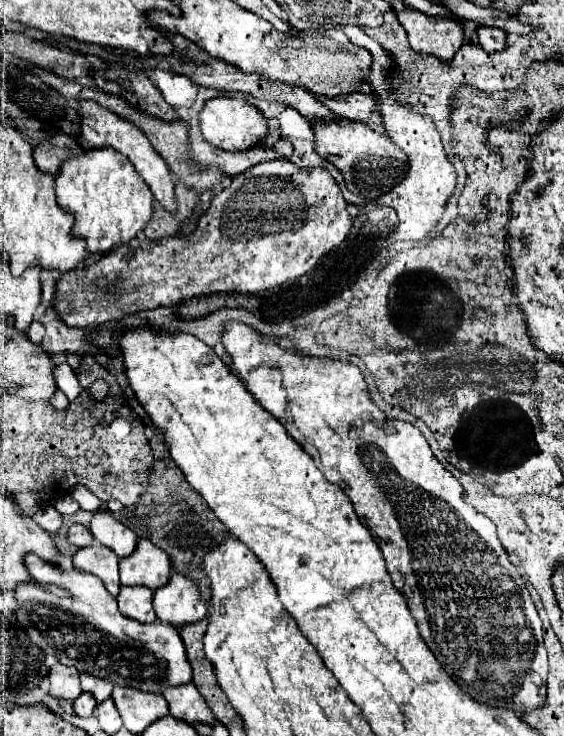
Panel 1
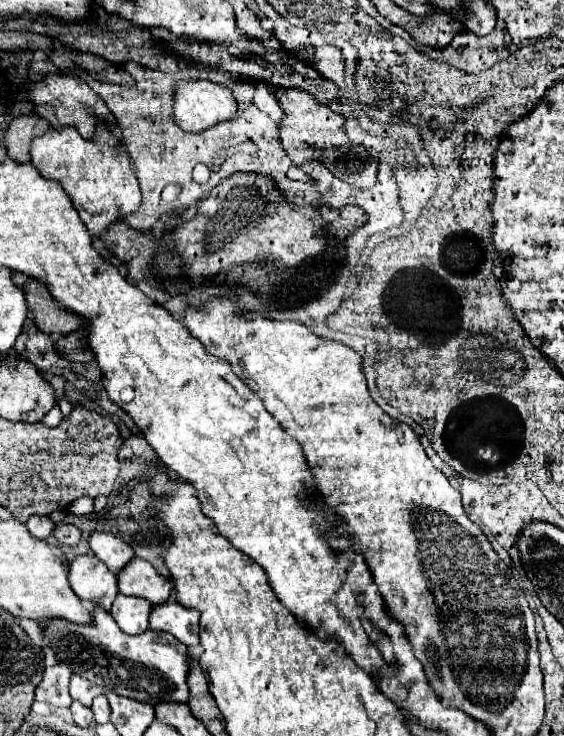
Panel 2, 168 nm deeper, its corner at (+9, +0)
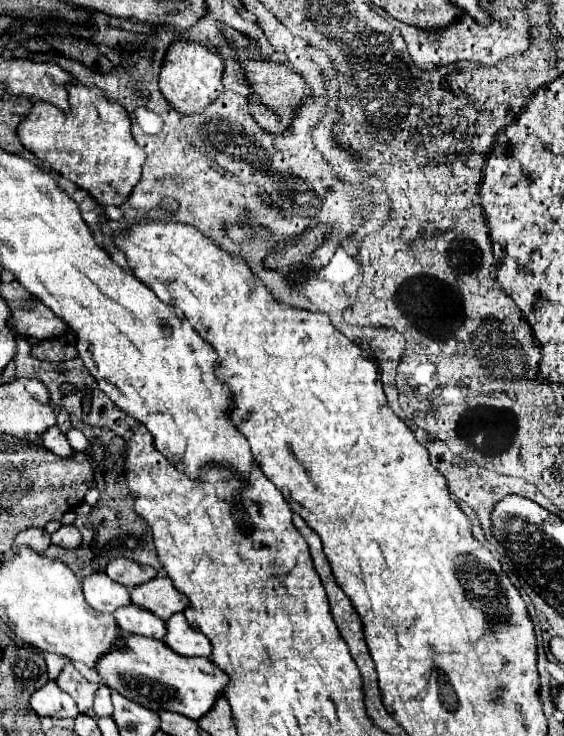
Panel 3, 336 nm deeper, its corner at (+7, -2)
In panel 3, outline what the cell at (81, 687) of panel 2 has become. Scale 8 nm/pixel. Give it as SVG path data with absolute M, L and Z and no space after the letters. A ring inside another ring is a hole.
M70 662L62 668L62 672L58 674L56 678L56 684L60 690L64 690L66 694L70 694L76 704L78 704L78 710L80 714L88 714L88 716L94 716L94 710L92 710L92 700L94 700L94 694L96 690L104 684L104 680L92 672L78 672Z

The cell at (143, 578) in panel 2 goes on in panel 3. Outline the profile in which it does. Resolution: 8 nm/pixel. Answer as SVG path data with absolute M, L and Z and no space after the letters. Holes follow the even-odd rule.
M158 576L138 588L132 590L132 602L136 606L146 608L160 620L168 620L176 612L184 612L190 604L190 600L180 594L174 586L172 580L166 576Z

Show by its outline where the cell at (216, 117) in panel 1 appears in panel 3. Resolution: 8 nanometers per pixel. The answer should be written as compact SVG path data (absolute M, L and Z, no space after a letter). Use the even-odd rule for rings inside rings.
M174 42L164 56L164 66L160 70L160 90L178 112L200 114L222 92L222 74L224 64L218 52L200 42Z

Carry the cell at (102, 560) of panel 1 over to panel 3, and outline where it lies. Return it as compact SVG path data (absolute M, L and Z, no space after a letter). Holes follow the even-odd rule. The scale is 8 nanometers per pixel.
M104 572L86 576L82 580L82 588L84 588L86 602L98 612L112 614L116 608L128 606L132 602L128 588L110 580Z

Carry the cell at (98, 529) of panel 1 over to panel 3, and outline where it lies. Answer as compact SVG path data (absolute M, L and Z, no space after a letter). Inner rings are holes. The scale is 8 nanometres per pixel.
M116 558L108 564L106 568L106 574L114 580L114 582L120 582L124 584L126 588L134 588L134 586L140 586L152 578L158 576L158 572L150 566L142 566L142 564L136 564L132 560L126 560L126 558Z

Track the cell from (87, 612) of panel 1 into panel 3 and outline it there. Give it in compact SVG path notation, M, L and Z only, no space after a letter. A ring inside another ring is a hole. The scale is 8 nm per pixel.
M124 634L126 648L114 648L102 660L98 660L96 672L108 682L108 686L132 702L142 704L148 710L170 710L184 714L192 720L200 720L216 700L224 696L228 674L222 672L210 658L184 658L170 652L162 640L150 640L146 636Z

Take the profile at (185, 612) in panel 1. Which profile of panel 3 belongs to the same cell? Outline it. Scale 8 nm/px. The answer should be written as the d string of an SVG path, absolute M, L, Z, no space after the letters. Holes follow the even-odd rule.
M174 614L166 622L166 628L168 628L168 634L164 636L164 642L176 654L180 654L180 656L204 656L204 658L210 658L210 652L212 652L210 640L202 632L190 628L182 614Z

